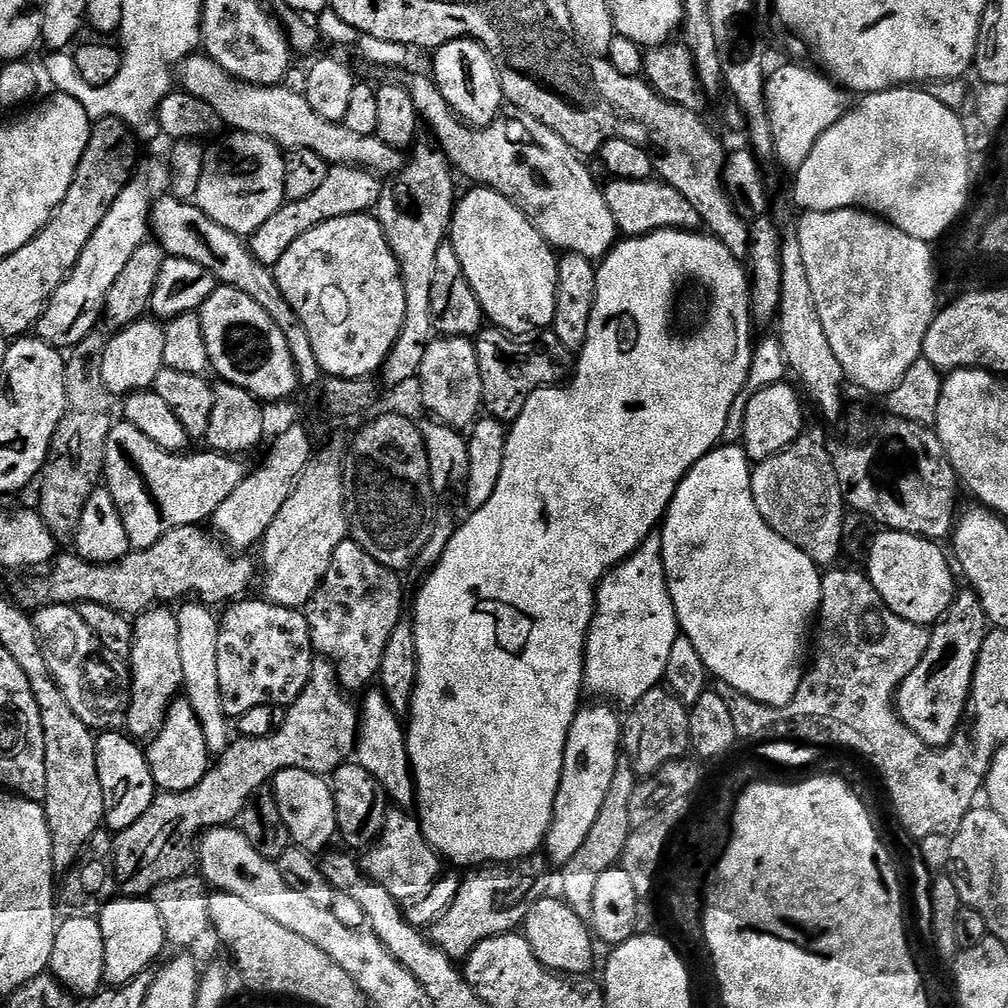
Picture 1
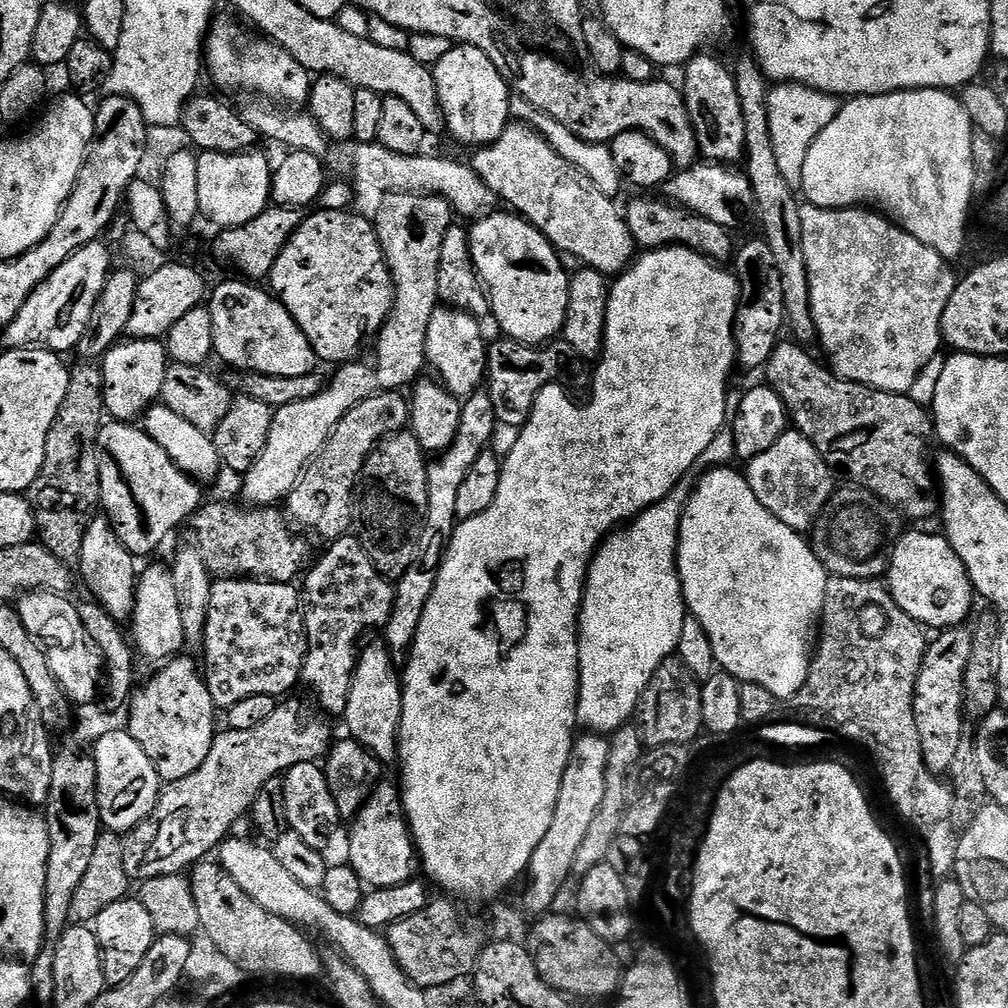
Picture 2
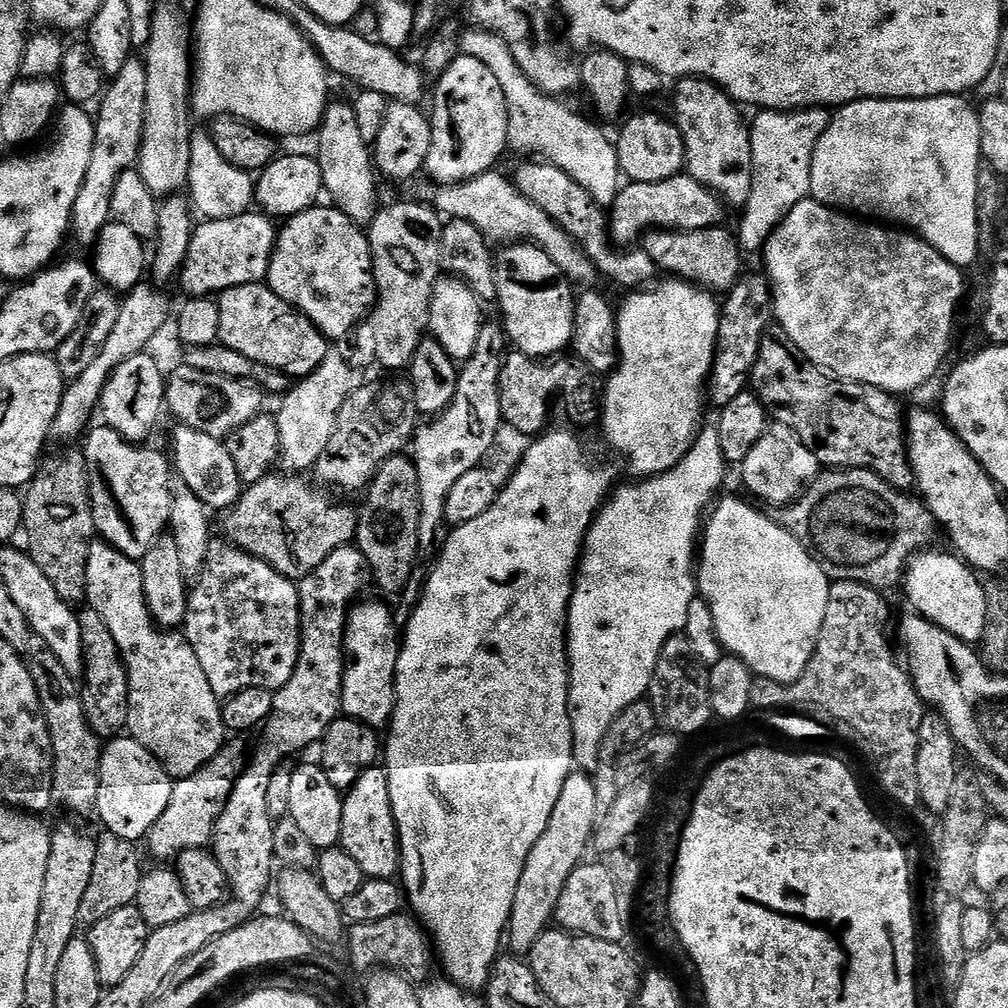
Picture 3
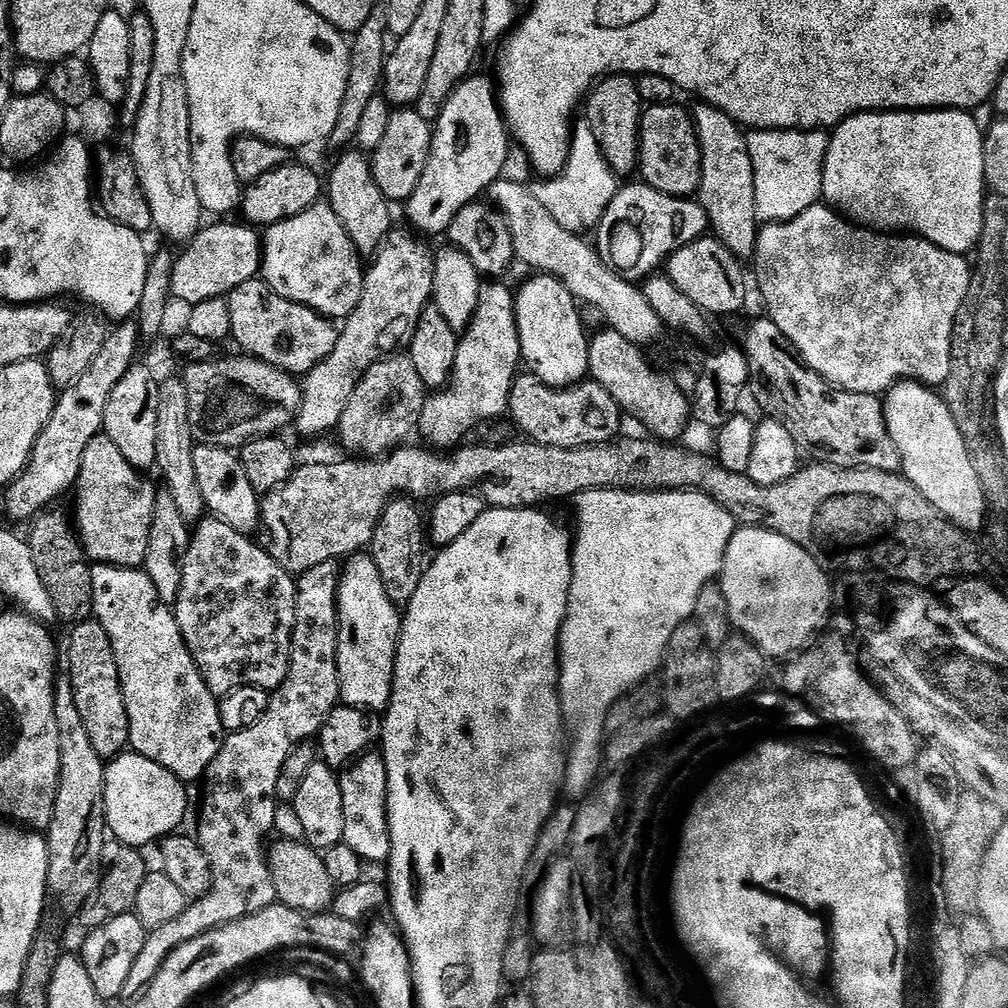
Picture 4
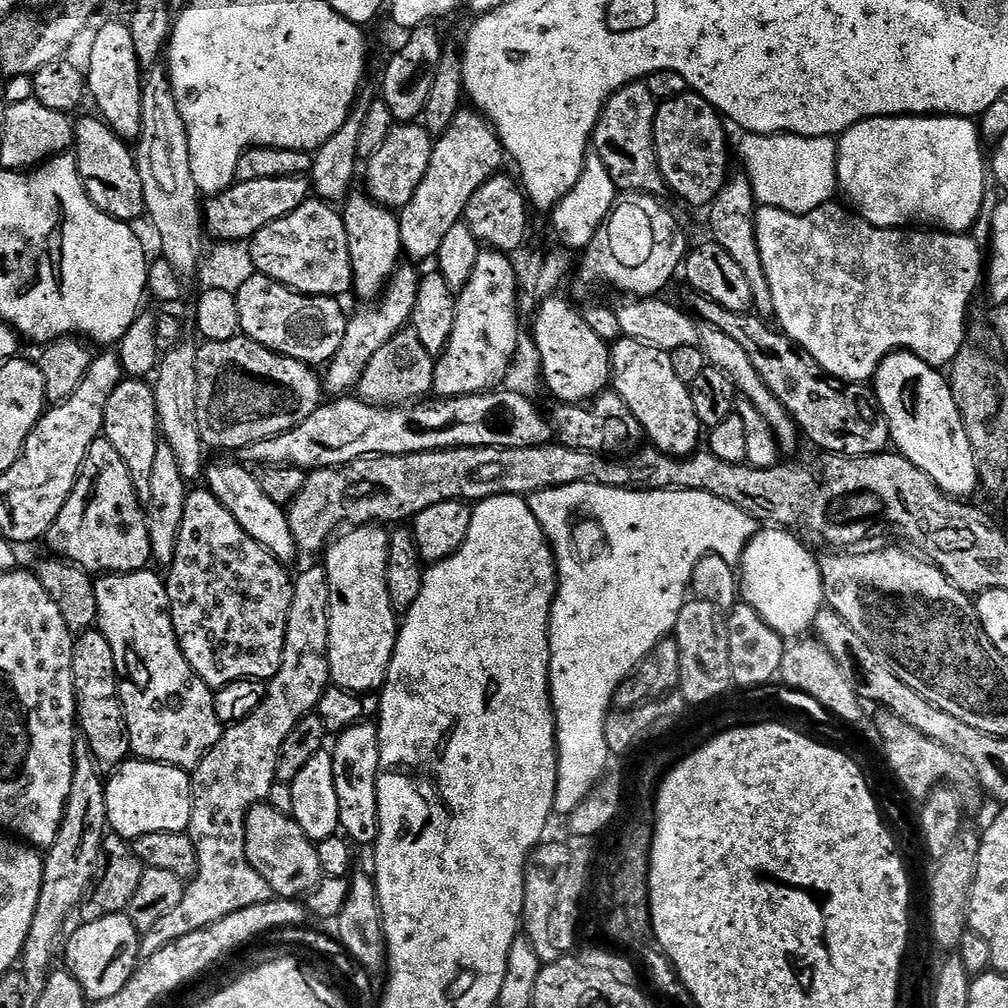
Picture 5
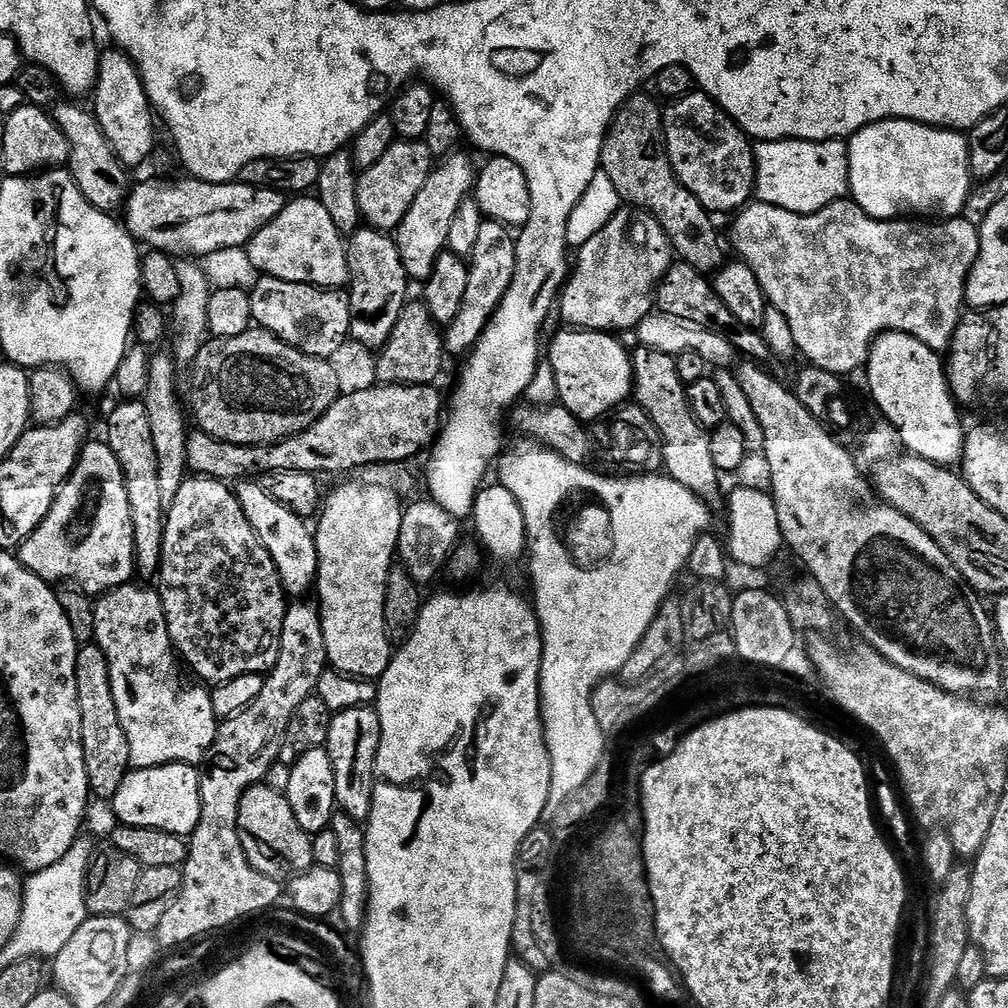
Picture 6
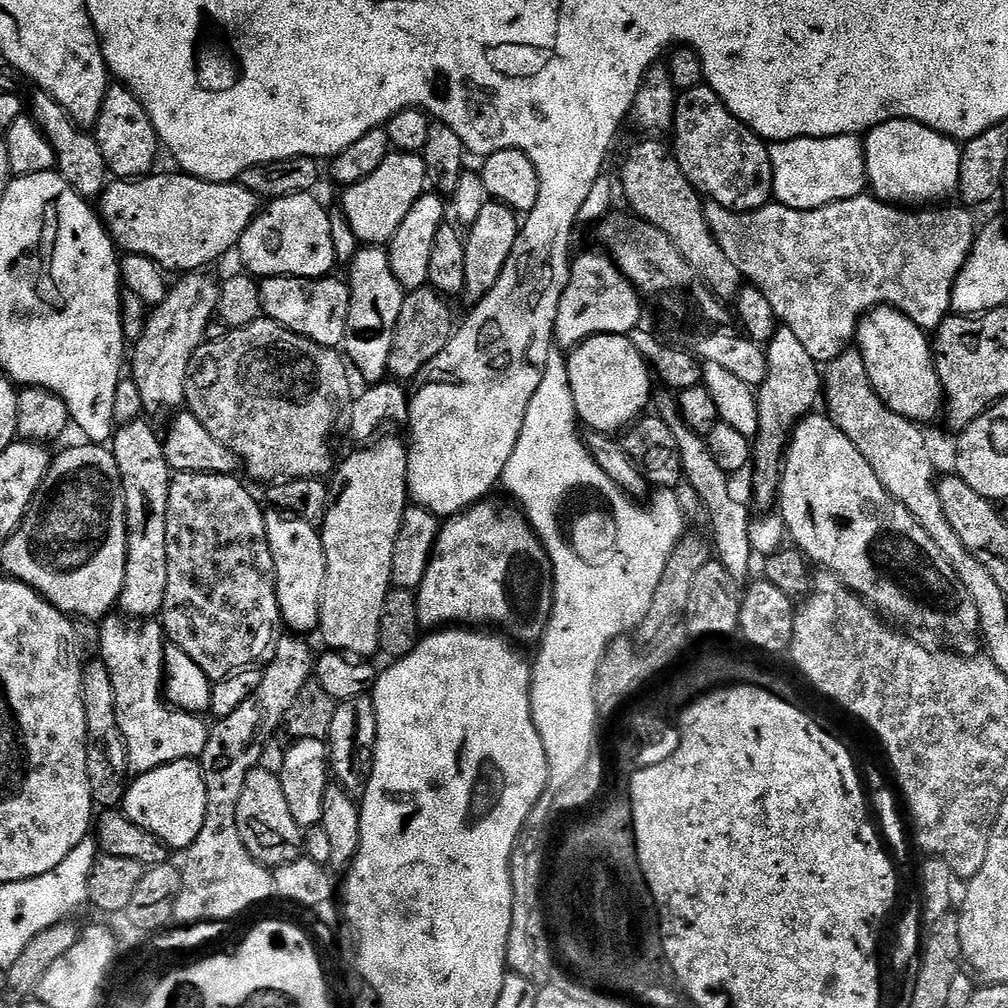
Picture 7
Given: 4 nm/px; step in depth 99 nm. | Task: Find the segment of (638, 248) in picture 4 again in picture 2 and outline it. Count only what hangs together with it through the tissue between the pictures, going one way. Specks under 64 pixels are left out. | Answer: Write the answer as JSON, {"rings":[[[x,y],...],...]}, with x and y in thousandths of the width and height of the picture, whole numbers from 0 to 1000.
{"rings":[[[691,161],[685,167],[676,168],[658,184],[657,190],[664,199],[696,216],[704,216],[704,220],[712,220],[712,224],[723,228],[731,228],[742,217],[747,217],[750,208],[748,188],[741,174],[729,166],[716,163]]]}

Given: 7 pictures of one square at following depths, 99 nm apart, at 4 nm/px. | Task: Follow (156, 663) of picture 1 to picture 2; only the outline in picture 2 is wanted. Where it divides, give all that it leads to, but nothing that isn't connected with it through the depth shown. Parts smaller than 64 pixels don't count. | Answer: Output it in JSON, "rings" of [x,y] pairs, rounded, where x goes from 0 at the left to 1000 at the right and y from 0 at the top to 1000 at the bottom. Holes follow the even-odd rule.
{"rings":[[[151,560],[138,568],[135,576],[135,596],[129,612],[129,635],[134,646],[147,655],[166,657],[184,646],[181,608],[177,602],[177,588],[173,582],[173,569],[164,560]],[[140,647],[140,648],[139,648]]]}

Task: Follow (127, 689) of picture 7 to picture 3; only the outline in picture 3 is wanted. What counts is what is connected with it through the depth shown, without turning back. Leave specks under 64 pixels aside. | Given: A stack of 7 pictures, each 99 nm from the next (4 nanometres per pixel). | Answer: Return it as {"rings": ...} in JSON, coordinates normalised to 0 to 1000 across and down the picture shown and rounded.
{"rings":[[[93,538],[85,554],[85,599],[97,605],[101,617],[113,629],[117,637],[119,652],[123,654],[127,670],[127,720],[130,733],[136,734],[141,741],[160,758],[172,775],[185,772],[200,760],[204,760],[216,749],[224,737],[224,723],[220,712],[220,694],[208,685],[204,668],[196,657],[196,649],[188,637],[178,626],[161,625],[151,614],[145,601],[145,589],[141,585],[141,565],[136,557],[125,554],[113,542]]]}

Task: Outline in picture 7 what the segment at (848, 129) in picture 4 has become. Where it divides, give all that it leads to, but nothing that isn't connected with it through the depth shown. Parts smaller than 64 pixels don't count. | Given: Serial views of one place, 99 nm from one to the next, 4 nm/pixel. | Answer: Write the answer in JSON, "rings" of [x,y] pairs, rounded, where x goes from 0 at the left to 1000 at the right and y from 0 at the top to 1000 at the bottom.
{"rings":[[[884,119],[864,128],[857,139],[864,193],[890,204],[904,203],[904,198],[937,200],[950,188],[953,144],[933,131],[906,119]]]}

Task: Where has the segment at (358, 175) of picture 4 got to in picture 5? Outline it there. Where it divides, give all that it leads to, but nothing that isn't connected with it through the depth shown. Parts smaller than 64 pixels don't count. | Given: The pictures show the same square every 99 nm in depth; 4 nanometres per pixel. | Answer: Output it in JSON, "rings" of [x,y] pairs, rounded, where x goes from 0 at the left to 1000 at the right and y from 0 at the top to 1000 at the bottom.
{"rings":[[[350,189],[341,199],[339,213],[347,248],[349,290],[357,293],[361,300],[369,300],[380,291],[381,283],[388,278],[398,261],[399,232],[396,213],[388,206],[380,206],[374,198],[370,198],[360,189],[357,190]]]}

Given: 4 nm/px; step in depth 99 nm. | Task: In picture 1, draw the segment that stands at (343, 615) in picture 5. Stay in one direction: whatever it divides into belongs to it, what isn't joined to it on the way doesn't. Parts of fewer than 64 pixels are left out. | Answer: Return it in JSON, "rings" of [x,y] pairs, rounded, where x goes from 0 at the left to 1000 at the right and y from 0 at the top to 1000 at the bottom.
{"rings":[[[365,685],[360,688],[361,699],[356,699],[357,727],[353,729],[352,757],[358,758],[366,768],[375,772],[375,780],[384,788],[394,803],[405,804],[413,796],[413,773],[409,771],[407,757],[407,734],[398,707],[390,704],[381,688]]]}

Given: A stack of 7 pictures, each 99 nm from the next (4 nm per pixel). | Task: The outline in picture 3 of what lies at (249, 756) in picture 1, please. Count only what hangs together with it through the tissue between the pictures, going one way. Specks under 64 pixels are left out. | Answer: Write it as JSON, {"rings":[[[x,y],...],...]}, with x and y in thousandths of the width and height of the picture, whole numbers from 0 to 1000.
{"rings":[[[223,737],[216,749],[207,758],[200,760],[200,764],[172,777],[169,796],[165,796],[161,812],[153,815],[145,830],[147,845],[155,855],[171,855],[185,843],[206,841],[209,838],[210,828],[222,803],[226,786],[240,765],[240,755],[243,753],[241,750],[240,739]]]}

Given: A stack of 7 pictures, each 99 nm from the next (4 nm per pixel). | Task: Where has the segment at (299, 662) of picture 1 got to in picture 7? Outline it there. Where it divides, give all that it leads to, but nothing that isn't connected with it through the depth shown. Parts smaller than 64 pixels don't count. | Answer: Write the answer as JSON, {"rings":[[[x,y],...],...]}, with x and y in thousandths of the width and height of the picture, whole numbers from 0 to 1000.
{"rings":[[[177,468],[172,471],[169,495],[166,498],[165,510],[165,542],[166,542],[166,581],[161,608],[161,622],[164,632],[170,638],[176,639],[200,665],[207,675],[213,677],[222,675],[242,663],[261,661],[272,653],[272,645],[280,630],[280,616],[276,589],[274,588],[274,566],[272,565],[271,548],[268,546],[263,524],[263,505],[256,500],[249,488],[235,475],[233,471],[210,471],[203,468]]]}

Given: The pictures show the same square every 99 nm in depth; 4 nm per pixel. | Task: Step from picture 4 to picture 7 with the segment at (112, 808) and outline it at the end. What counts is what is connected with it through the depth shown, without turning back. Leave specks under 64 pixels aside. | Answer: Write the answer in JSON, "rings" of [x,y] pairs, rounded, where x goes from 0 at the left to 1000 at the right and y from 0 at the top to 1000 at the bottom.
{"rings":[[[194,754],[169,756],[157,764],[134,771],[128,777],[121,799],[123,809],[149,827],[153,827],[168,842],[185,843],[196,831],[200,815],[204,815],[204,776],[202,764]]]}

